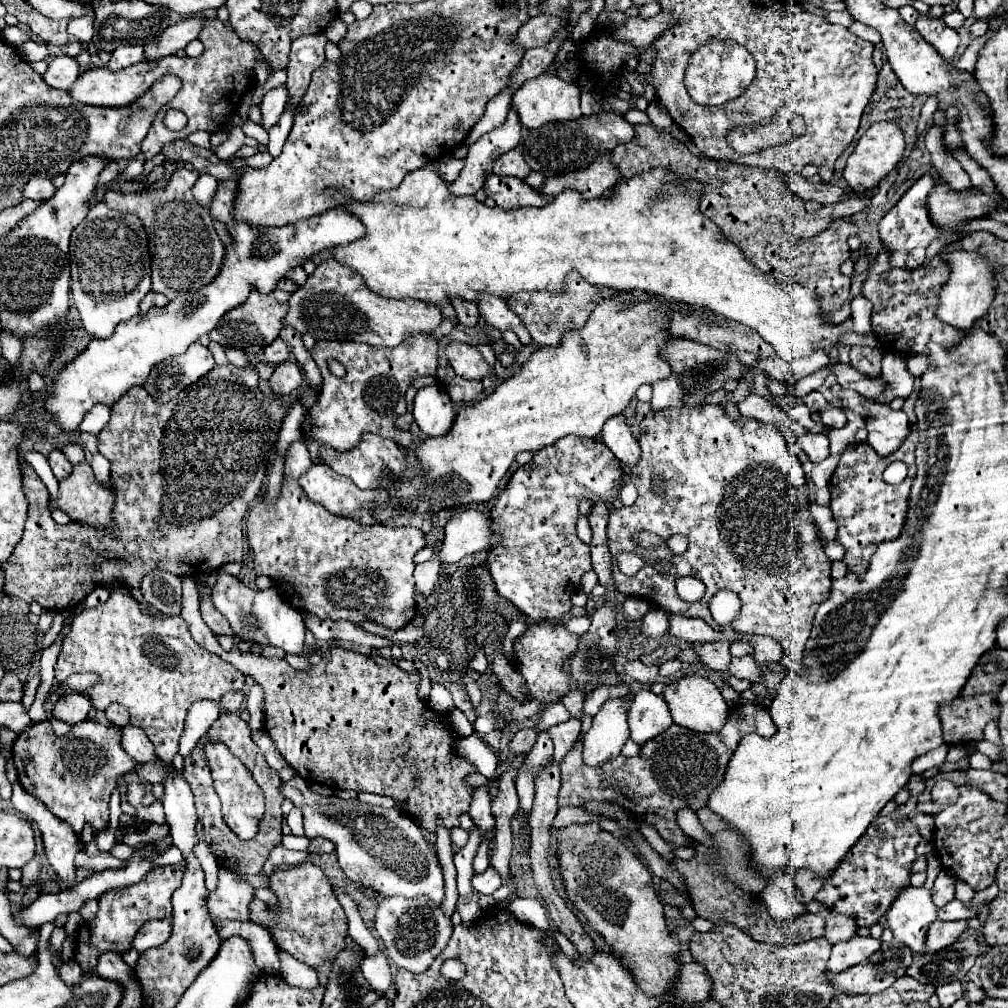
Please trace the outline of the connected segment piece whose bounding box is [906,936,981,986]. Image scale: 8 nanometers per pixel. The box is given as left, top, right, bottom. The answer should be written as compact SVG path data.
M974 936L958 940L942 952L916 956L906 974L932 986L948 984L950 980L962 980L980 956L980 947L981 943Z

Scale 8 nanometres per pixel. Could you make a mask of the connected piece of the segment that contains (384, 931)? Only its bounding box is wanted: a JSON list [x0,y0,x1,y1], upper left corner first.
[376,896,452,972]

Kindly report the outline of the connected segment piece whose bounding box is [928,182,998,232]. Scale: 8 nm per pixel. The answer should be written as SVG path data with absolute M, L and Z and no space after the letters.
M940 182L930 192L928 206L930 206L932 222L938 224L944 232L954 232L958 230L960 222L984 216L998 204L990 200L986 194L982 194L980 190L954 192L952 188L948 188L946 182Z

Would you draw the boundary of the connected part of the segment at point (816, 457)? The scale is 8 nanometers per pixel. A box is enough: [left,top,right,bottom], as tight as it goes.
[796,434,830,464]

